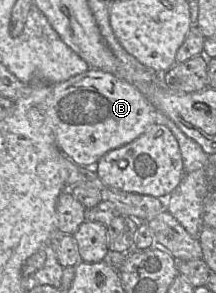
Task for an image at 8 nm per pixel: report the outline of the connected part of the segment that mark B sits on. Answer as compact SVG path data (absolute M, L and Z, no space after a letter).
M93 68L52 85L52 92L47 97L47 115L57 146L65 156L83 167L95 167L107 152L134 141L156 123L156 113L155 107L135 86Z

